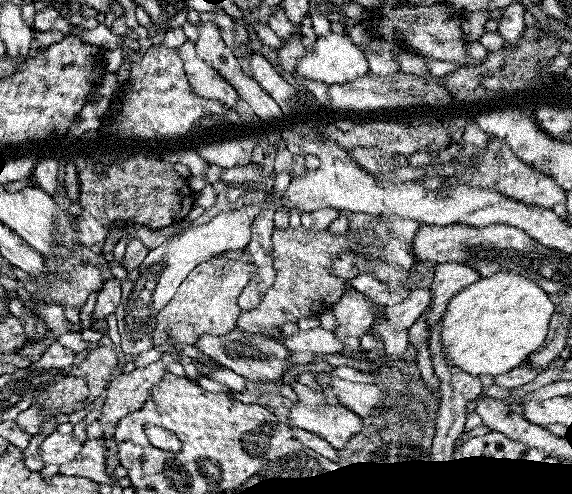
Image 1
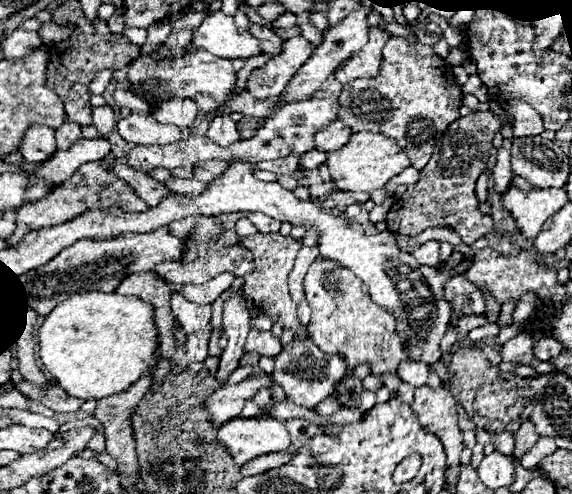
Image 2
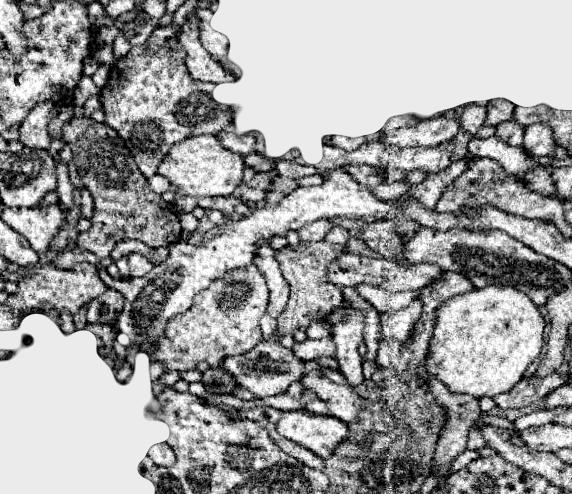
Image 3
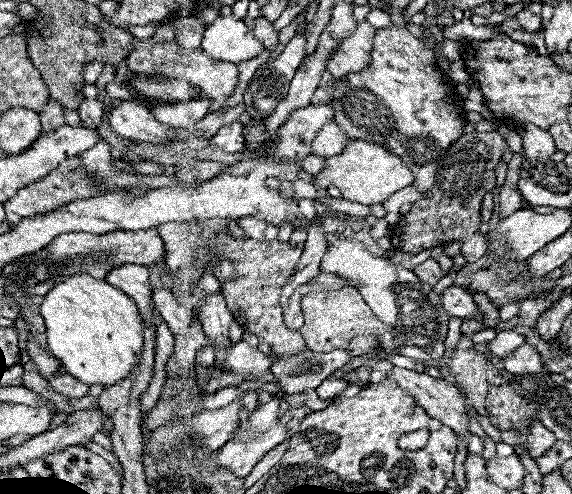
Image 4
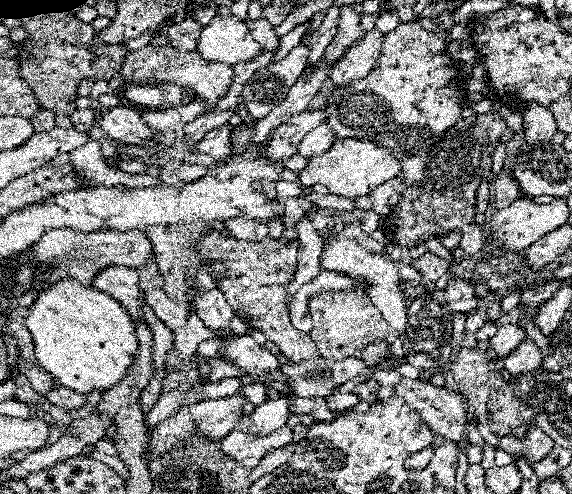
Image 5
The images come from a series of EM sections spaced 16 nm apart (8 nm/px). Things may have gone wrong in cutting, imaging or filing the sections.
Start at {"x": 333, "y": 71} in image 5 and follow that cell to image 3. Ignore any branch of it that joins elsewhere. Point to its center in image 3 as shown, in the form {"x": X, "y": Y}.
{"x": 200, "y": 64}

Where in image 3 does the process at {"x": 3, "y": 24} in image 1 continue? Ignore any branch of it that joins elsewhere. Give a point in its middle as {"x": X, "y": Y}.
{"x": 7, "y": 21}

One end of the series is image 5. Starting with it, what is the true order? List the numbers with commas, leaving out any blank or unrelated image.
5, 4, 1, 2, 3

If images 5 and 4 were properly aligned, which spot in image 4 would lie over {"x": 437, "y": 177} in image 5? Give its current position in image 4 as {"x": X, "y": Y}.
{"x": 444, "y": 187}

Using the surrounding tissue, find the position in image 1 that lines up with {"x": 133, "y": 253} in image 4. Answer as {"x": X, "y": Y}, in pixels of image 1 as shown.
{"x": 447, "y": 251}

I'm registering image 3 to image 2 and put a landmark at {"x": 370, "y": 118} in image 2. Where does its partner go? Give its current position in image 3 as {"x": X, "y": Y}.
{"x": 200, "y": 121}

